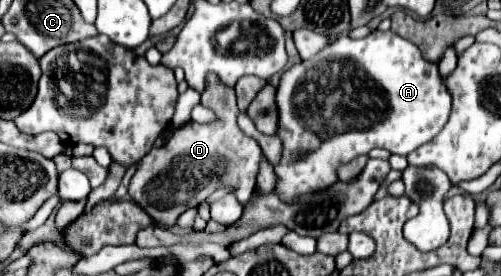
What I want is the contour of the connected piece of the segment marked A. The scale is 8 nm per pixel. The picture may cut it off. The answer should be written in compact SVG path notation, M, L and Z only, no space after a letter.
M376 30L360 40L340 36L312 56L312 60L302 60L286 70L276 88L276 106L280 108L278 136L284 142L284 152L280 164L274 166L274 192L286 204L296 204L300 196L336 184L338 168L360 154L368 154L372 148L386 148L392 154L408 156L418 146L430 142L446 124L452 98L442 84L438 66L424 60L412 42L394 32Z

